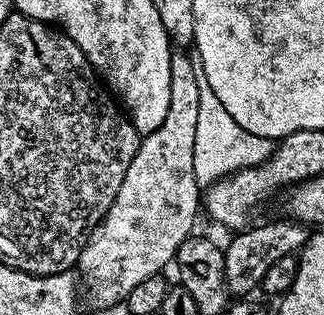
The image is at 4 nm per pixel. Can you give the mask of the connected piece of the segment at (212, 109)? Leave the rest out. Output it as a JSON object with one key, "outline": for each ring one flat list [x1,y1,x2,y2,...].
{"outline":[[200,81,198,84,198,132,194,132,194,176,201,188,213,186,219,178,226,178,235,170,245,170,247,166,262,164,272,155,273,149,273,139,254,136,254,132,246,132,246,128,242,128,242,124,238,124,238,120,234,120,234,116,230,116,226,108,222,108,222,100,214,96,210,84]]}

